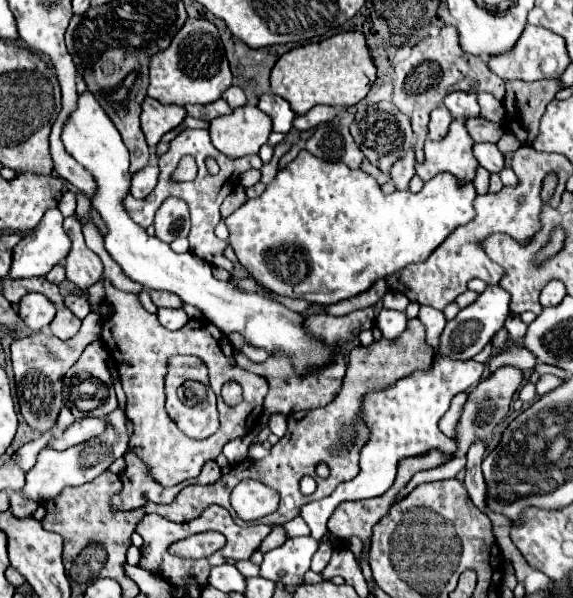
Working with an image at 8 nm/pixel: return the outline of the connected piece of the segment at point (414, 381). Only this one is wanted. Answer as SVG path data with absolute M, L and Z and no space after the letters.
M421 306L419 320L425 326L425 340L433 348L433 362L427 370L415 370L409 376L399 378L389 388L371 390L363 396L359 412L357 412L357 420L361 420L369 428L371 434L359 452L359 468L361 468L359 474L353 480L339 484L333 490L333 494L329 494L327 498L309 502L307 506L301 508L303 520L311 528L317 526L317 540L321 540L325 536L327 520L333 514L333 510L337 508L337 504L341 504L345 500L365 500L365 498L375 498L375 496L385 494L395 480L397 462L401 458L417 456L431 448L439 448L445 454L451 454L457 448L455 442L437 428L437 422L439 422L439 416L443 416L443 412L447 412L449 400L457 392L465 392L481 380L483 364L473 362L473 360L451 360L449 356L439 352L439 336L447 324L441 310Z

